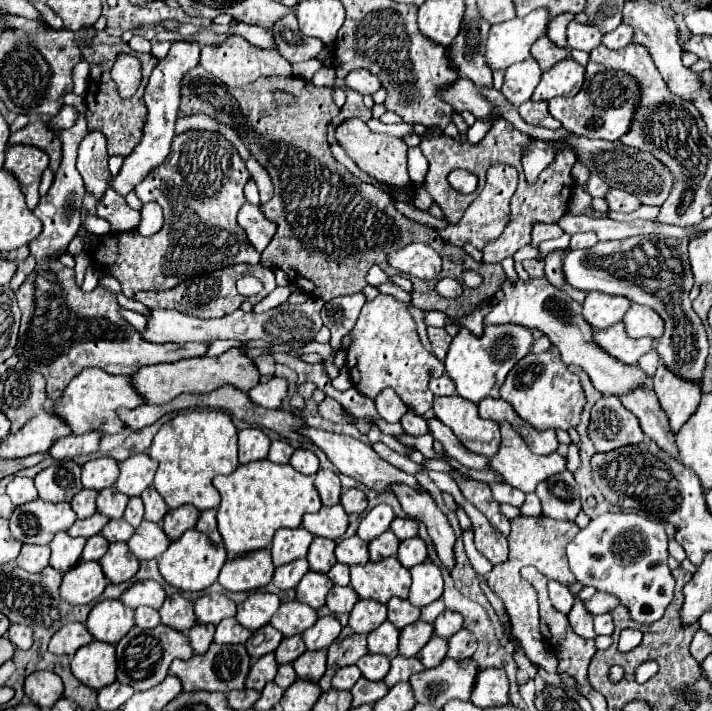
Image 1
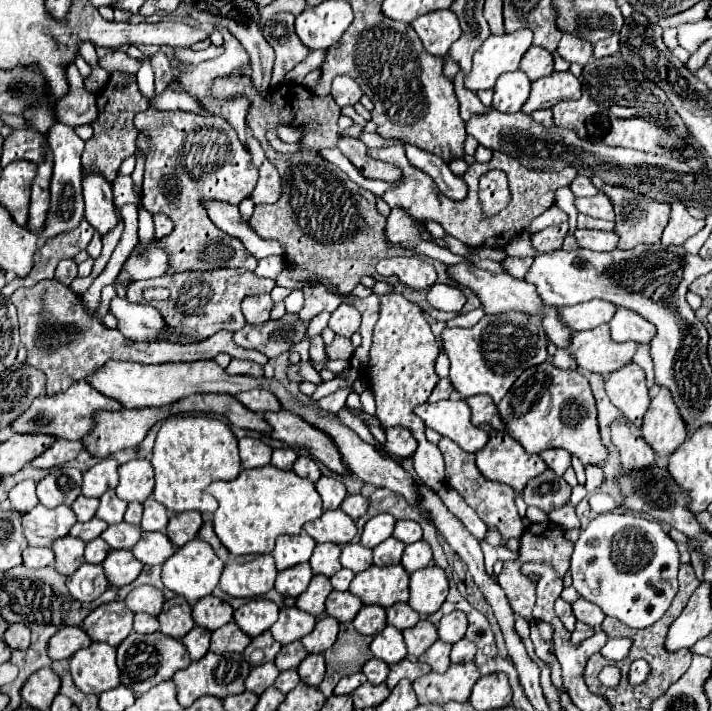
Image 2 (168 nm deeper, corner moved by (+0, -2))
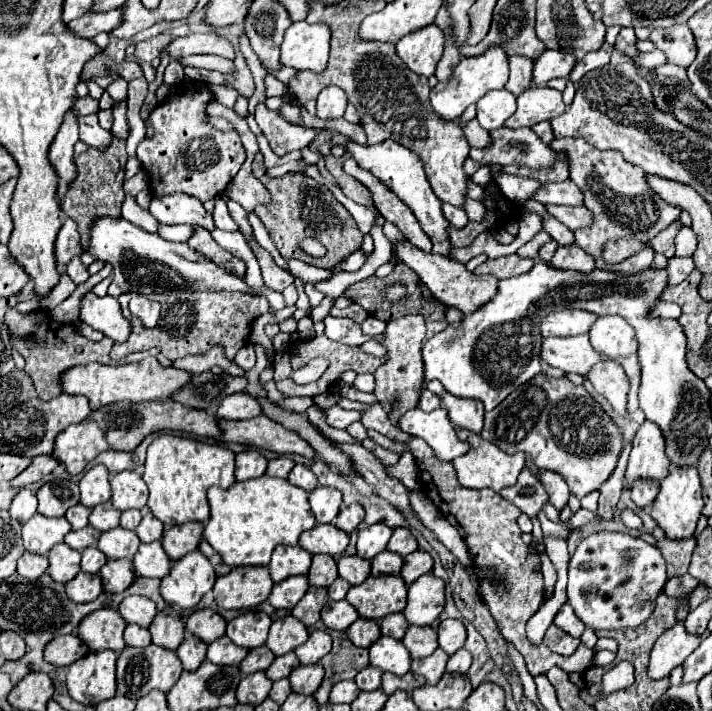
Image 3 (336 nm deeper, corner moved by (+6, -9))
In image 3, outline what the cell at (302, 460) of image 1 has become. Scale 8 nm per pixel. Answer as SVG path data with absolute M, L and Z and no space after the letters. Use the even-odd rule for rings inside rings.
M295 464L295 468L289 472L289 478L287 478L293 486L299 486L307 492L313 492L317 488L317 476L303 464Z

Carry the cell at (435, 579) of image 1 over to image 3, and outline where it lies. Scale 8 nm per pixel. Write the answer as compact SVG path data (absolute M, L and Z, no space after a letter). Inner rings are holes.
M423 574L409 586L409 600L403 614L409 624L429 626L443 612L443 606L445 582L433 574Z

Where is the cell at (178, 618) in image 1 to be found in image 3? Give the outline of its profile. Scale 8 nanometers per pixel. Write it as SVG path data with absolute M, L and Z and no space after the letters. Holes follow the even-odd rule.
M167 606L155 614L155 620L151 622L149 632L153 636L153 644L163 646L167 650L175 650L183 642L185 626L179 618L179 612L173 606Z

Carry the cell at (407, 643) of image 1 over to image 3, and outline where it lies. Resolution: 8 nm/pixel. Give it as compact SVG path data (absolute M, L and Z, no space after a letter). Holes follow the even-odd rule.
M409 626L405 638L401 640L411 652L411 658L425 658L437 650L437 632L431 626Z

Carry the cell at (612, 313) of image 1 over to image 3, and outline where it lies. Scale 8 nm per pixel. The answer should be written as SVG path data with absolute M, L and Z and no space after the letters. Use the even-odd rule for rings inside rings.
M557 310L549 312L545 320L541 320L541 336L577 336L589 332L591 324L597 320L591 312L585 310Z

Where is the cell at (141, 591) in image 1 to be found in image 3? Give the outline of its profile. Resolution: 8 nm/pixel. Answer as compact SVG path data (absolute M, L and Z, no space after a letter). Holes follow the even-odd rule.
M127 596L119 604L119 612L127 624L139 624L147 628L155 618L157 608L155 608L155 602L151 602L145 596Z

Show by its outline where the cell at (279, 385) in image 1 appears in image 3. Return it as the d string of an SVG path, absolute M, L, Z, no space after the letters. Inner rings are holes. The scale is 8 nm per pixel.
M245 392L225 396L225 400L221 400L217 410L217 416L225 420L245 420L245 418L255 418L259 414L261 414L259 402Z

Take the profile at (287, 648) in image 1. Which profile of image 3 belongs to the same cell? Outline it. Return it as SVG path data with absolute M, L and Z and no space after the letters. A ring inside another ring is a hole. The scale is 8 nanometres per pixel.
M289 652L275 658L271 668L265 674L269 676L269 680L281 680L281 678L287 678L297 666L299 666L299 658L295 656L295 652Z

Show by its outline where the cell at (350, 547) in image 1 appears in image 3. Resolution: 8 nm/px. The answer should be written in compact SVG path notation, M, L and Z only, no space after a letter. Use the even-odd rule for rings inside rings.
M343 556L337 560L337 568L339 576L347 580L351 586L365 582L371 574L371 562L361 556Z

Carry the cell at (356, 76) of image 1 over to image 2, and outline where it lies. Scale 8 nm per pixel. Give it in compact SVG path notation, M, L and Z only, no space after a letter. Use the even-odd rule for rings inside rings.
M339 75L333 79L331 95L339 107L347 107L347 105L355 105L363 97L363 91L359 89L359 85L355 85L355 81L351 77Z

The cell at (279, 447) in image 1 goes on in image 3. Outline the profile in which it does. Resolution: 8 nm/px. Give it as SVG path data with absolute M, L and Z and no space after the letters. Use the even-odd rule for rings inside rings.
M277 458L277 460L269 460L267 474L269 474L269 476L277 476L277 478L287 478L287 474L291 472L293 466L295 466L295 462L293 462L291 458Z

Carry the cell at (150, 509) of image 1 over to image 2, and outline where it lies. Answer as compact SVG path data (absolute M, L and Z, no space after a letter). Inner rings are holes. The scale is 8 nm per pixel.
M147 497L145 503L143 503L143 521L141 521L141 527L143 531L163 531L169 523L169 513L167 509L157 503L153 497Z

